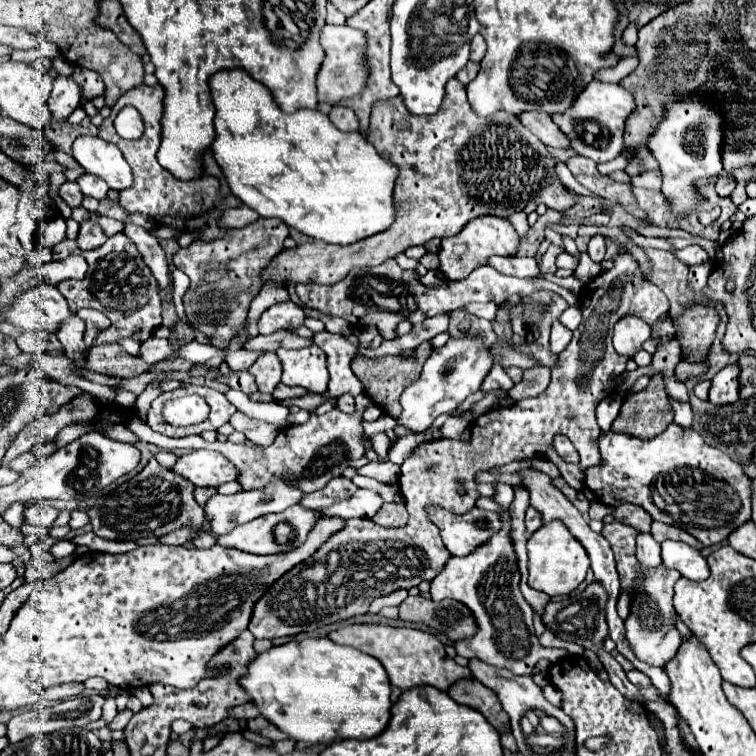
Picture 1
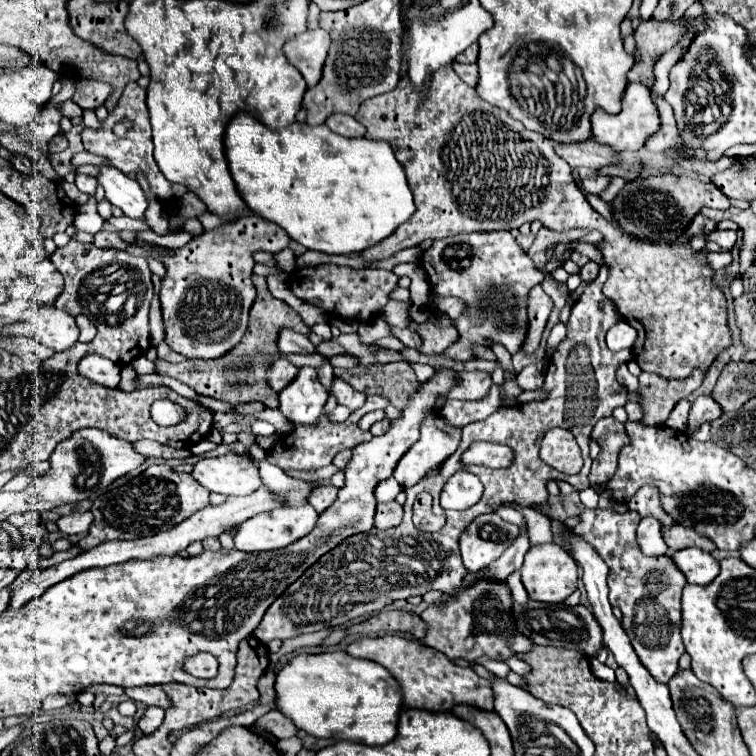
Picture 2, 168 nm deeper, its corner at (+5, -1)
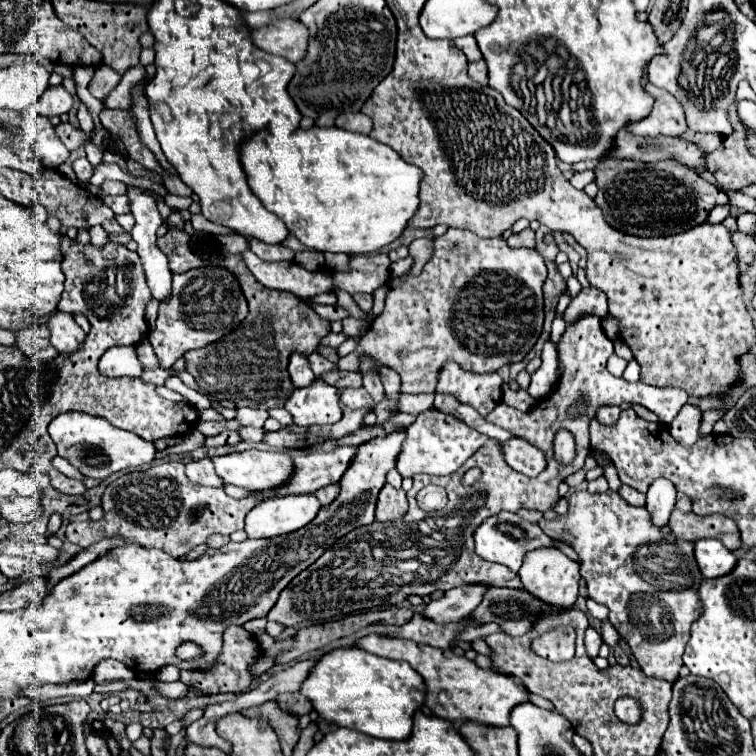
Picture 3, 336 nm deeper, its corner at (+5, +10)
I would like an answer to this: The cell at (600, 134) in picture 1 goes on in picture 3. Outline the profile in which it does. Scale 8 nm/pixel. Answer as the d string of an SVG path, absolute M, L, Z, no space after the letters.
M646 84L646 90L656 98L652 114L648 118L644 118L642 122L630 124L628 132L638 134L638 136L680 136L688 130L686 124L686 114L682 104L676 100L676 96L672 96L666 90L656 88L654 84Z

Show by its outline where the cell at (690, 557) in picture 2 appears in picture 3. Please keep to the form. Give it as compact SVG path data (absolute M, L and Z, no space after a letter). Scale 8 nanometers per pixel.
M698 540L694 542L696 560L704 578L720 578L736 566L736 556L720 544L720 540Z

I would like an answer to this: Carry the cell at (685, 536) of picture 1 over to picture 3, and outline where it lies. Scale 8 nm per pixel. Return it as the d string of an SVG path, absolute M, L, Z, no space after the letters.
M674 510L670 514L668 526L678 538L688 542L696 542L702 538L718 538L720 542L724 542L728 550L742 548L740 530L736 528L736 522L728 516L720 516L720 514L698 516L694 512Z

